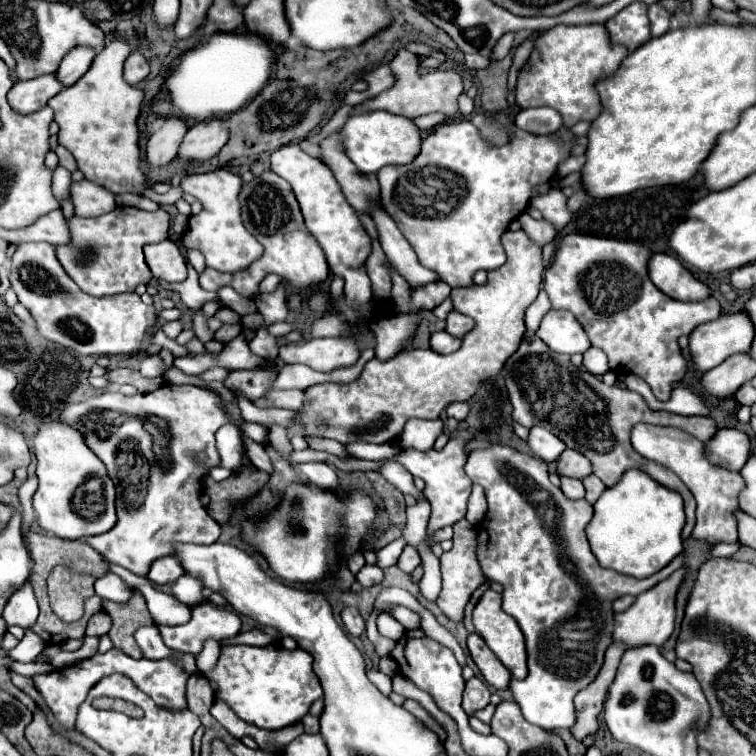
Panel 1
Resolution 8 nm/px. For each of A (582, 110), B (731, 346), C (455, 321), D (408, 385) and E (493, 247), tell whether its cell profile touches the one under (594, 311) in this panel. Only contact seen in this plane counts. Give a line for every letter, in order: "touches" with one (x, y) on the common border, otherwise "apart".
A: apart
B: touches (705, 323)
C: apart
D: touches (541, 278)
E: apart

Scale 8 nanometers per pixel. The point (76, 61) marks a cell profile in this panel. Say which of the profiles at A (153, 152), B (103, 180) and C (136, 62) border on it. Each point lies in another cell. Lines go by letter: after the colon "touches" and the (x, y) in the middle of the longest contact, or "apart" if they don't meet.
A: apart
B: touches (82, 74)
C: apart

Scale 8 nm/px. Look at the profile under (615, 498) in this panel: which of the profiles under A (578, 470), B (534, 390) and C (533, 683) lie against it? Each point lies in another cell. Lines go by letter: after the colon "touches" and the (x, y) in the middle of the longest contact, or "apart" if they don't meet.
A: apart
B: touches (660, 485)
C: touches (612, 568)

